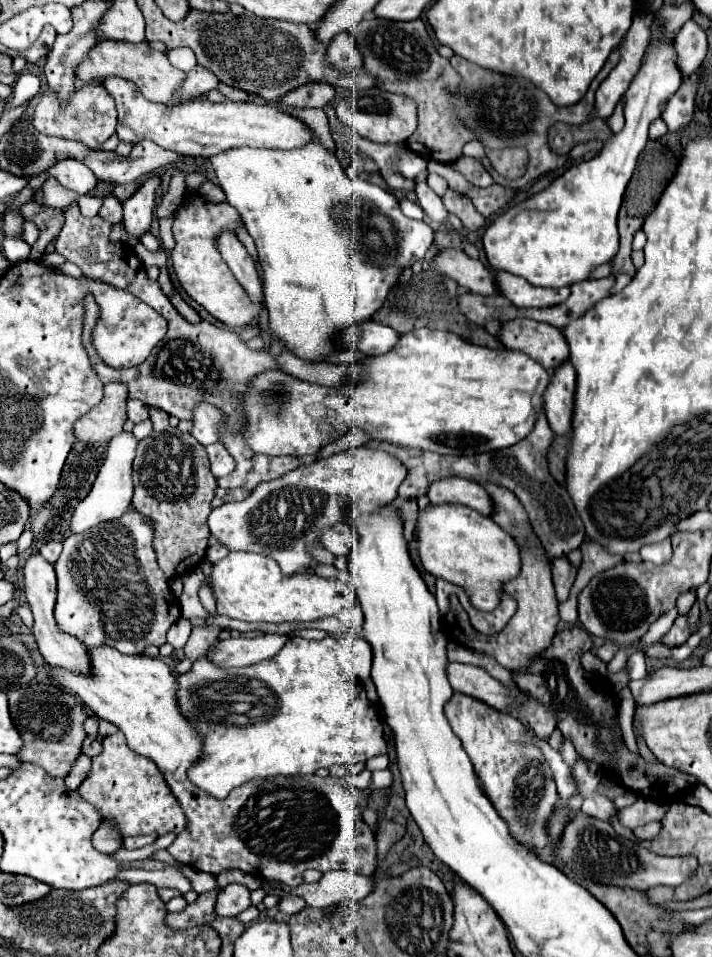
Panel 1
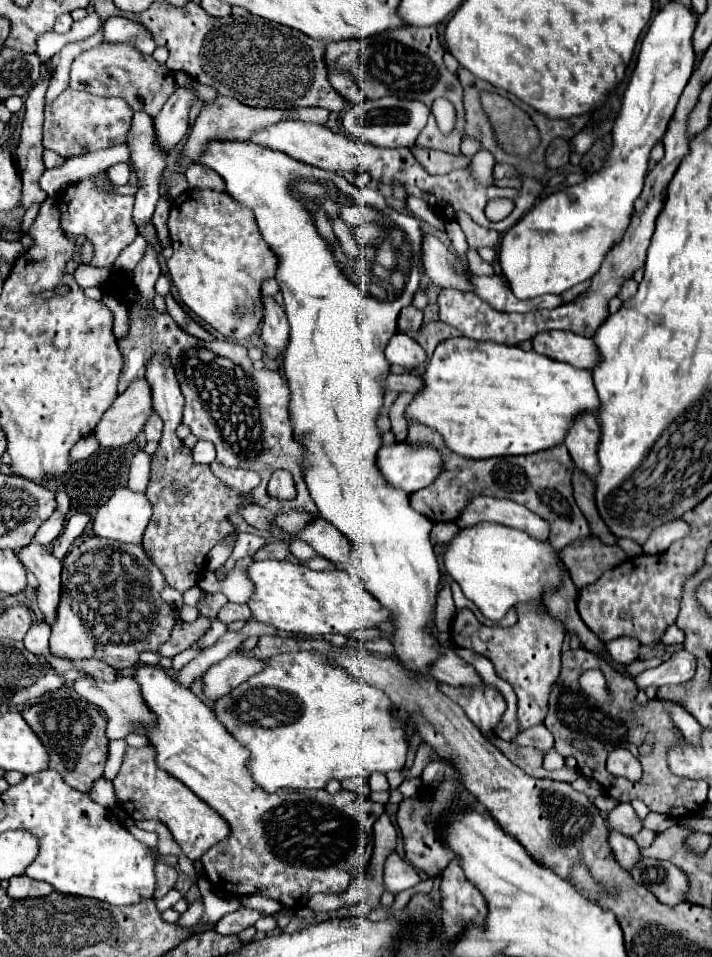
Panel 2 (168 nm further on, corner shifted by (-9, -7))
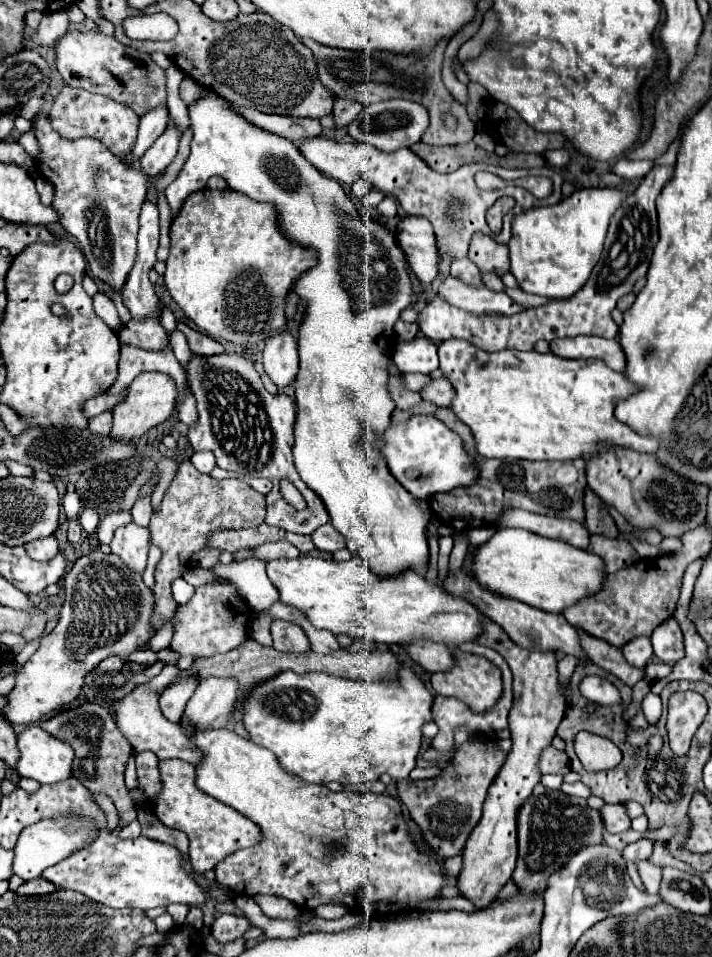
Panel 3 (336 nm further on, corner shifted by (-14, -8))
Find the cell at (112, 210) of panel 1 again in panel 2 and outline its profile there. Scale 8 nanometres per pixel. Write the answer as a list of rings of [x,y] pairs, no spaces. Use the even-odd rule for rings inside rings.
[[[82,180],[64,190],[58,196],[58,208],[62,212],[62,230],[66,234],[84,234],[94,244],[92,266],[114,266],[116,256],[136,238],[138,228],[132,220],[134,196],[102,194],[92,186],[92,180]]]

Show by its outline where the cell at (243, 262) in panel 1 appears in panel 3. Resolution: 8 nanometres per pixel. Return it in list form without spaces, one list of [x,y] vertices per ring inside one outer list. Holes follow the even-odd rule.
[[[277,333],[275,337],[267,339],[263,351],[263,367],[279,389],[295,381],[299,371],[299,355],[297,343],[289,333]]]

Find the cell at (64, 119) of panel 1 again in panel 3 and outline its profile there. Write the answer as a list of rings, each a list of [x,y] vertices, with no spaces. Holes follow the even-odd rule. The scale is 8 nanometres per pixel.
[[[65,85],[59,97],[55,99],[49,119],[55,131],[59,131],[63,137],[67,139],[79,139],[83,135],[95,137],[103,145],[107,145],[107,149],[117,157],[125,157],[133,149],[139,129],[139,115],[135,115],[129,107],[123,107],[113,99],[107,99],[105,95],[95,95],[69,85]]]

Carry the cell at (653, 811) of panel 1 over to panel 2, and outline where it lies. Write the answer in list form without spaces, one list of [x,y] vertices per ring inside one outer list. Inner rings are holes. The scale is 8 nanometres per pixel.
[[[618,804],[610,814],[608,814],[610,826],[614,826],[618,832],[626,836],[634,836],[642,828],[642,820],[636,816],[634,808],[630,804]]]

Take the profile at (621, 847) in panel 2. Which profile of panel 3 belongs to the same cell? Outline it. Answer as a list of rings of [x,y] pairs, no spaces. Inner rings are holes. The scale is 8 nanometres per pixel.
[[[649,861],[637,863],[637,867],[639,867],[639,875],[643,879],[643,885],[645,885],[647,893],[657,895],[659,893],[659,885],[661,885],[661,867],[651,865]]]

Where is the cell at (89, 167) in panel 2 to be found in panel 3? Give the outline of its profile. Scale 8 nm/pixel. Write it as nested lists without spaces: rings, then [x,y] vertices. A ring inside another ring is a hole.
[[[157,105],[157,107],[153,107],[151,111],[147,111],[147,113],[141,117],[137,143],[135,143],[131,155],[127,155],[127,159],[123,159],[123,163],[133,165],[135,161],[139,161],[139,157],[155,143],[155,139],[167,129],[167,125],[169,125],[167,105]]]

